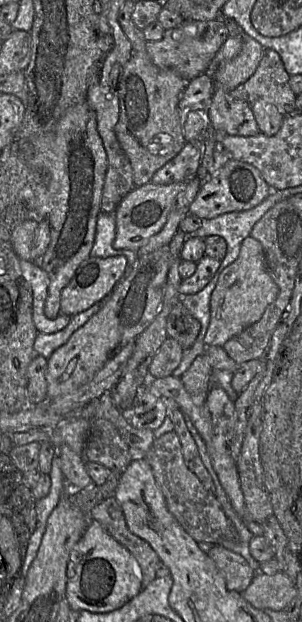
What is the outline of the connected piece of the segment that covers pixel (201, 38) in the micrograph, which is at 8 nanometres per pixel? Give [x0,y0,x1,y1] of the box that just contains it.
[146,19,228,81]

